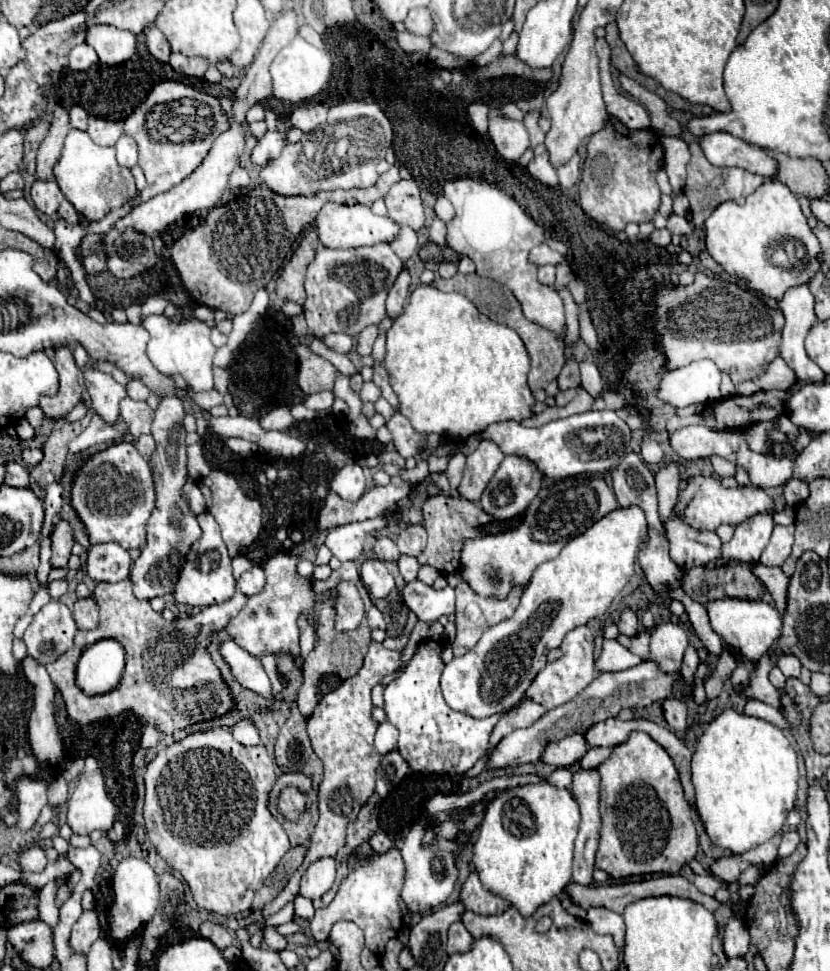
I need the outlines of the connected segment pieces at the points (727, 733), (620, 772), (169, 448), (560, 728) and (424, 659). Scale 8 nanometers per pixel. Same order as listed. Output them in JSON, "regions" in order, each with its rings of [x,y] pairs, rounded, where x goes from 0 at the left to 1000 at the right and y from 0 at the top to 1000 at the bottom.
{"regions":[[[[872,730],[846,755],[834,780],[834,806],[839,813],[839,831],[848,854],[858,868],[880,874],[882,878],[899,878],[918,868],[942,852],[949,835],[959,827],[961,790],[959,775],[947,755],[913,738],[901,738],[887,730]]],[[[766,753],[766,755],[759,755],[759,759],[749,767],[742,767],[737,771],[737,778],[728,786],[723,786],[720,794],[725,798],[725,808],[723,808],[725,856],[723,856],[723,872],[720,872],[720,878],[718,878],[718,895],[730,897],[740,905],[761,903],[761,901],[776,901],[776,899],[817,899],[839,881],[839,876],[841,876],[841,858],[839,858],[839,852],[836,852],[836,846],[834,846],[834,833],[824,825],[824,817],[822,817],[819,802],[817,802],[817,794],[814,794],[814,790],[812,790],[812,786],[807,782],[807,778],[781,755]]],[[[202,407],[193,411],[186,425],[188,429],[183,436],[183,448],[188,452],[188,464],[183,469],[181,481],[188,497],[188,524],[183,526],[183,532],[178,535],[176,541],[178,559],[157,586],[157,598],[161,602],[161,613],[166,617],[186,617],[207,611],[219,584],[222,570],[227,570],[229,561],[241,553],[241,543],[227,520],[217,512],[217,504],[224,497],[224,458],[222,458],[224,442],[219,436],[224,429],[222,417],[214,409]]],[[[783,679],[773,681],[766,687],[759,687],[754,691],[723,693],[720,699],[716,699],[694,720],[689,720],[682,726],[675,726],[665,732],[658,732],[643,747],[610,757],[600,765],[600,769],[593,773],[588,790],[602,792],[602,790],[612,790],[612,788],[619,790],[619,788],[629,788],[629,786],[643,786],[651,782],[651,775],[660,763],[672,763],[689,755],[706,755],[708,749],[733,740],[733,738],[742,738],[749,730],[769,730],[769,728],[778,728],[788,722],[800,722],[807,718],[810,708],[819,701],[822,701],[819,693],[802,693],[795,689],[795,685],[790,681],[783,681]]],[[[513,658],[504,664],[499,679],[487,689],[487,693],[465,708],[463,732],[467,743],[482,753],[480,773],[492,784],[496,794],[557,798],[559,794],[569,792],[578,780],[583,780],[595,747],[614,730],[595,734],[588,740],[571,740],[561,734],[542,730],[530,710],[530,695],[535,689],[535,681],[530,677],[533,666],[535,664],[523,658]]]]}

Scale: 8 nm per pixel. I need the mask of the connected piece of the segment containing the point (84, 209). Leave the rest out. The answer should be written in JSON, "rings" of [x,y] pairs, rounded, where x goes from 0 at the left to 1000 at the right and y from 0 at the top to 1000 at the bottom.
{"rings":[[[84,133],[75,153],[75,162],[65,170],[65,182],[77,203],[89,211],[94,219],[99,219],[108,228],[125,226],[130,217],[145,213],[149,207],[166,199],[159,178],[142,170],[137,151],[116,149],[108,139],[96,133]]]}

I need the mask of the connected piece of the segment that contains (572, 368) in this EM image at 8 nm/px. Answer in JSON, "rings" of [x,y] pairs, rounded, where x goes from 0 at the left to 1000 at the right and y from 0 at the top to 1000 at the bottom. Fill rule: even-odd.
{"rings":[[[684,368],[675,386],[672,386],[672,399],[675,399],[675,403],[682,403],[682,401],[692,401],[696,396],[699,396],[696,374],[692,372],[692,368]]]}

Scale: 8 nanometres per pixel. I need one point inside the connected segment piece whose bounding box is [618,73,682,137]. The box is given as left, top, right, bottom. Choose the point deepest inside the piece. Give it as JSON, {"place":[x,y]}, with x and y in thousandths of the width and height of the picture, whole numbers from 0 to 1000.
{"place":[796,124]}

